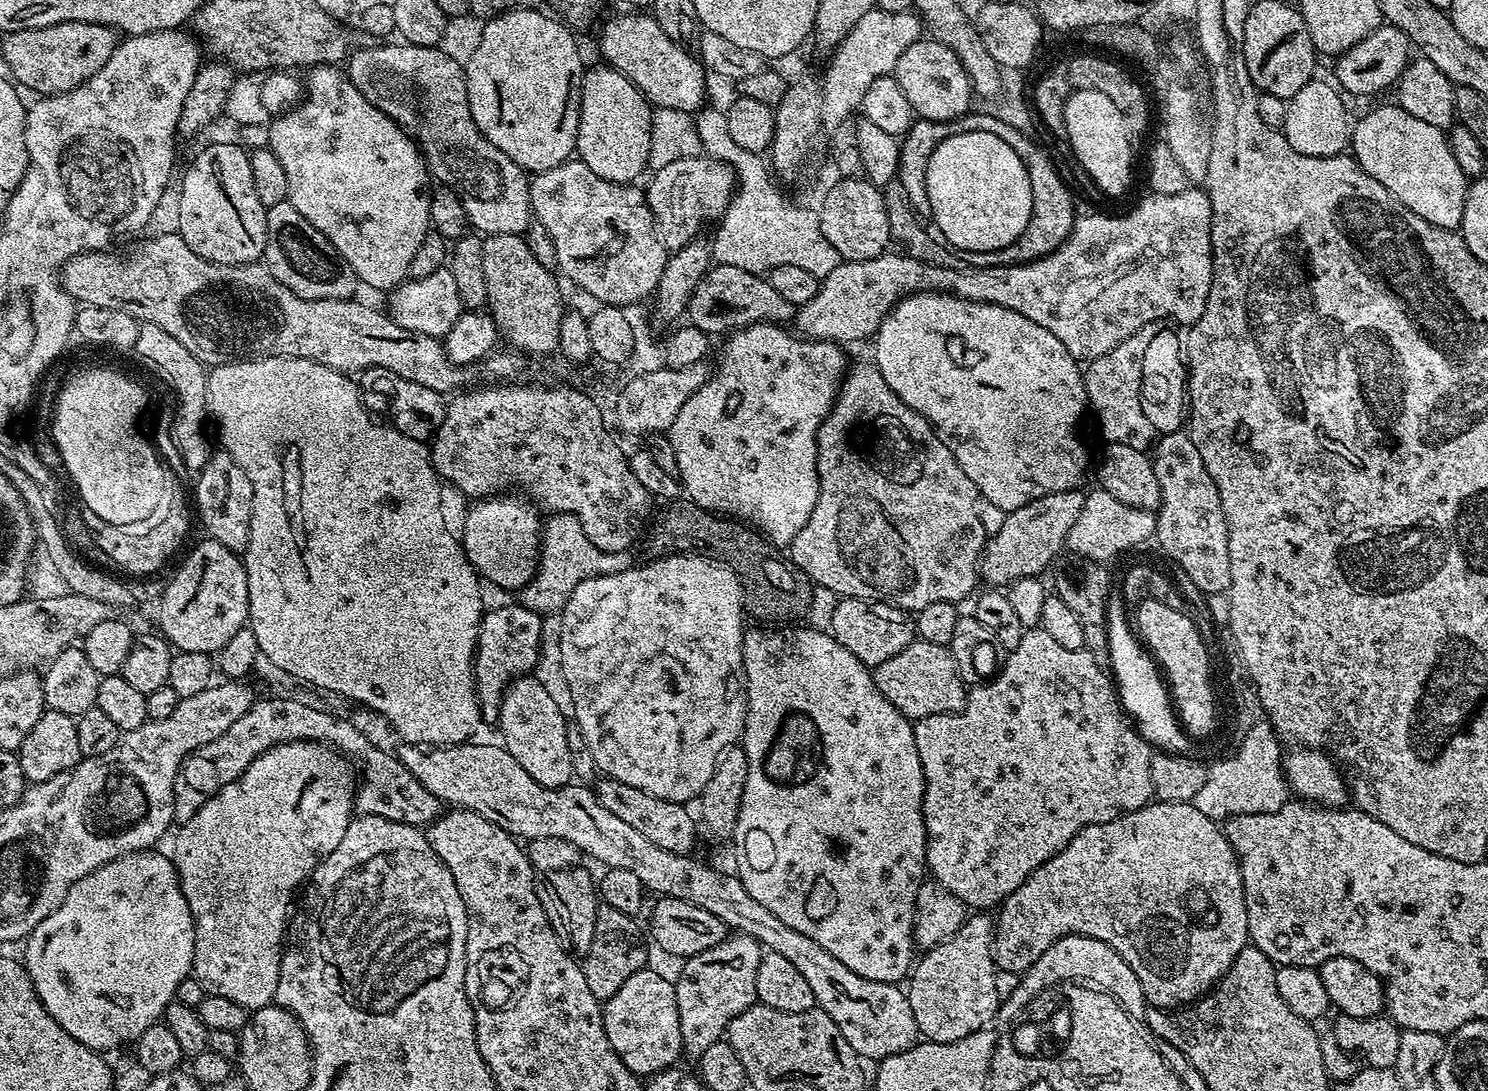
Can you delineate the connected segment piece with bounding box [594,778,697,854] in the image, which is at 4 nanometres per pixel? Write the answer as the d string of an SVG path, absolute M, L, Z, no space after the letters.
M607 778L597 779L594 784L594 791L596 793L596 797L598 798L598 802L602 806L606 806L606 810L610 810L610 814L614 814L616 817L622 818L622 822L626 822L634 830L640 831L641 834L643 834L643 836L645 836L646 839L648 839L650 842L654 842L654 846L662 846L662 850L670 850L671 852L678 852L681 854L688 854L693 851L691 848L692 848L692 843L694 843L696 840L695 832L696 832L697 821L694 819L694 816L693 816L694 821L692 821L691 814L687 812L689 809L685 807L685 805L675 804L674 802L670 802L669 800L659 800L658 798L654 798L654 794L646 794L642 790L634 790L634 786L626 786L626 782L618 782L617 780L610 780Z

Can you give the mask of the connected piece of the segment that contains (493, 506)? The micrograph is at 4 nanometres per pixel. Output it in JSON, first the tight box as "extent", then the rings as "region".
{"extent":[462,494,541,589],"region":[[[501,494],[475,501],[471,505],[473,508],[464,516],[464,536],[462,532],[462,543],[466,558],[474,566],[476,575],[480,577],[481,581],[488,583],[489,580],[496,588],[524,589],[535,575],[540,558],[541,513],[527,499],[524,499],[525,501],[519,500],[516,496],[519,495]]]}

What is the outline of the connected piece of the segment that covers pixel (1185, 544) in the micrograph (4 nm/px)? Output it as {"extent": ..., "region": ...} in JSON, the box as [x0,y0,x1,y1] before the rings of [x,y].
{"extent":[1151,431,1230,594],"region":[[[1187,431],[1166,433],[1157,439],[1151,458],[1160,487],[1155,543],[1160,543],[1161,550],[1184,571],[1185,578],[1202,594],[1227,592],[1230,586],[1230,550],[1226,514],[1222,514],[1222,498],[1218,498],[1218,486],[1214,486],[1214,478],[1210,478],[1206,466],[1202,466],[1202,454],[1198,454],[1198,446],[1190,442]]]}

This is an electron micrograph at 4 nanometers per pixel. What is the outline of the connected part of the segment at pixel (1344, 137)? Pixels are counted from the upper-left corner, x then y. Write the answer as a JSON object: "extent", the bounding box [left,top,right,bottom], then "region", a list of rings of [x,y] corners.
{"extent":[1282,78,1350,157],"region":[[[1313,78],[1294,94],[1294,98],[1288,100],[1282,131],[1296,153],[1307,157],[1334,157],[1341,155],[1349,145],[1350,119],[1348,120],[1341,91],[1333,83],[1328,84],[1320,79]]]}

